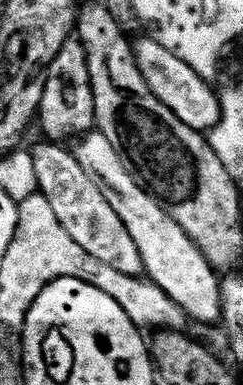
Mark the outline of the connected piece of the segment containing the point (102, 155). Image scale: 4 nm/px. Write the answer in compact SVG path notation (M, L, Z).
M95 129L77 140L73 152L88 177L100 184L104 197L108 197L108 205L116 209L120 221L128 225L128 233L132 233L132 241L136 241L136 249L140 249L140 257L146 266L145 274L150 282L164 289L164 293L168 293L168 297L172 297L172 301L176 301L176 305L180 305L180 309L193 322L195 319L198 323L217 324L222 317L219 272L211 267L188 233L184 233L184 229L180 229L165 209L131 177L128 169L124 169L108 137Z

